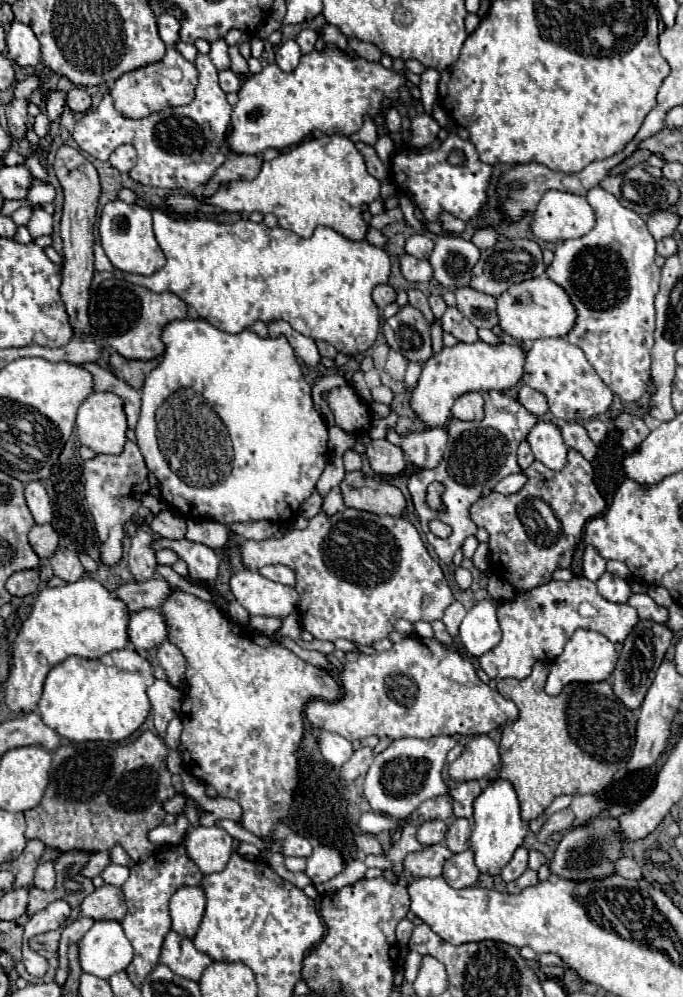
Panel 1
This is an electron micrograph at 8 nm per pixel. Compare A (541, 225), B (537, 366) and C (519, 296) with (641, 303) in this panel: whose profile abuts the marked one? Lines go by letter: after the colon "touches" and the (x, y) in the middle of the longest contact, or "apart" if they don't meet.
A: touches (590, 230)
B: touches (592, 366)
C: touches (567, 298)

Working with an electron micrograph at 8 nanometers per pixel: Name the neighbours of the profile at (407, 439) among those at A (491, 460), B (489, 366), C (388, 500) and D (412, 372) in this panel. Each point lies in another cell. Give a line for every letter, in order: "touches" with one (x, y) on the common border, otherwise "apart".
A: touches (442, 456)
B: touches (435, 426)
C: apart
D: apart

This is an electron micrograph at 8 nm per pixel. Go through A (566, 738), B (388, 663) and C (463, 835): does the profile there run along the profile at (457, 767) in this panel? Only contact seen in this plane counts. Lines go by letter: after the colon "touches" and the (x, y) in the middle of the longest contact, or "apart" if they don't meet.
A: touches (499, 758)
B: touches (477, 735)
C: apart

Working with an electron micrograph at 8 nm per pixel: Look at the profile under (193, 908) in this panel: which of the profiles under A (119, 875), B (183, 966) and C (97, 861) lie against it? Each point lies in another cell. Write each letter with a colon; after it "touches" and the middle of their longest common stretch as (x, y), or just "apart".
A: apart
B: touches (180, 934)
C: apart

